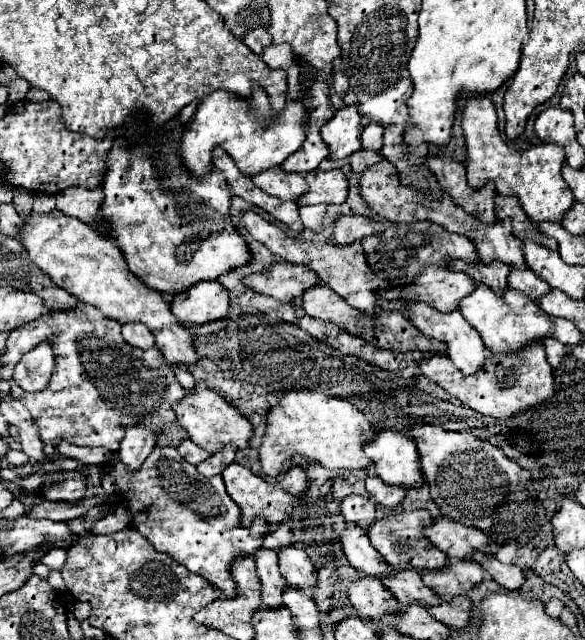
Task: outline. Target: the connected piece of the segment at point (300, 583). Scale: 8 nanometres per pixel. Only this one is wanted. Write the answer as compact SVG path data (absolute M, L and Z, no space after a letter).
M289 545L279 549L277 555L279 555L279 569L287 579L287 583L293 585L293 589L303 589L303 593L311 595L313 589L317 587L317 573L307 553L299 547Z

